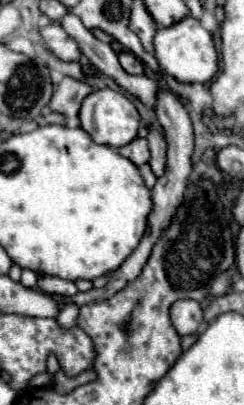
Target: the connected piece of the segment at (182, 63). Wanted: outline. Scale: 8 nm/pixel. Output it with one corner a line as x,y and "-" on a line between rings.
186,16
180,22
162,28
154,36
154,52
160,62
160,69
168,76
180,82
210,82
218,70
218,52
214,48
212,36
208,30
202,28
200,20

